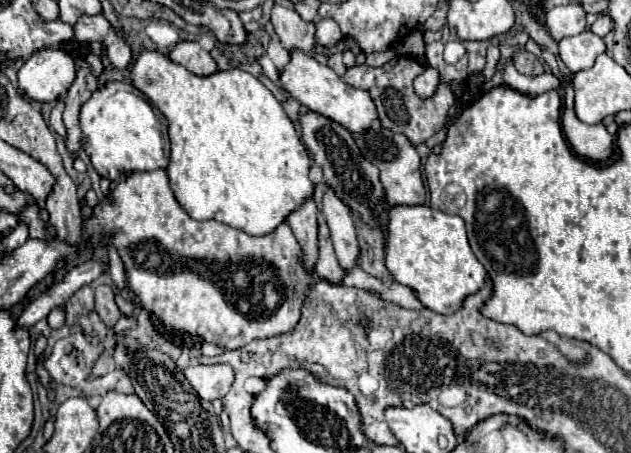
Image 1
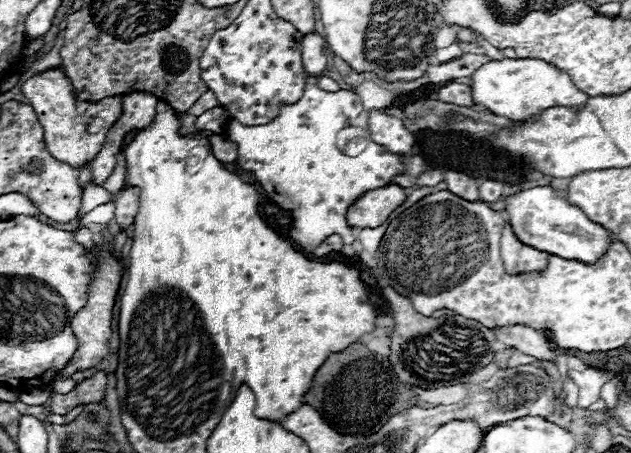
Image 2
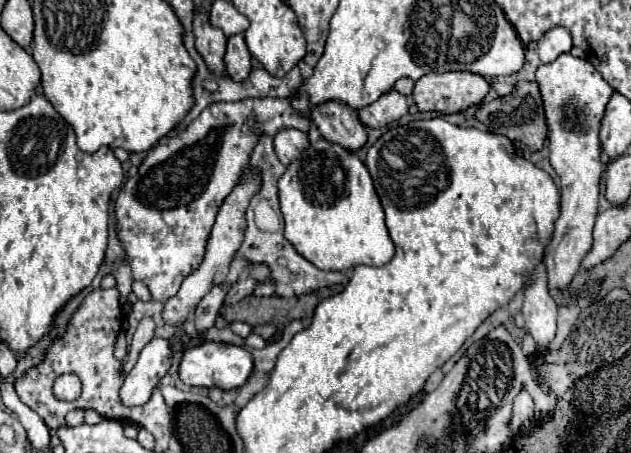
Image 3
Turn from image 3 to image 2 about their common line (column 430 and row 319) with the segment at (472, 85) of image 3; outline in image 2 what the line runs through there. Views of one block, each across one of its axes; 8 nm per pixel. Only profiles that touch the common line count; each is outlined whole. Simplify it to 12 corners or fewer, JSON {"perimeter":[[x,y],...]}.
{"perimeter":[[92,258],[88,302],[72,318],[78,348],[64,370],[96,366],[110,344],[110,320],[124,262]]}

